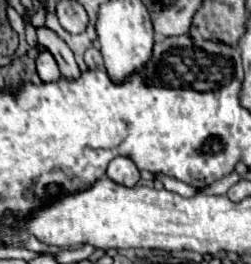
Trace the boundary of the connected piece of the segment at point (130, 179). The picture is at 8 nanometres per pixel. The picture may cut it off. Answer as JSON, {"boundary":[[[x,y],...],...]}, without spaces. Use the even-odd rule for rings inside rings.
{"boundary":[[[115,157],[107,167],[107,177],[119,185],[135,187],[139,181],[139,169],[129,157]]]}

